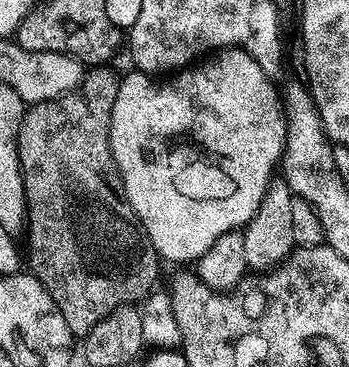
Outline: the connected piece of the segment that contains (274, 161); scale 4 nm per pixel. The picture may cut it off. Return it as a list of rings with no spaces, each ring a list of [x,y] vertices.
[[[226,48],[220,52],[214,53],[212,56],[206,57],[200,64],[194,64],[180,71],[180,73],[178,73],[172,80],[158,80],[152,74],[143,74],[140,72],[132,73],[133,74],[127,76],[124,75],[124,77],[121,78],[121,83],[119,84],[119,96],[115,96],[115,108],[111,108],[111,136],[109,139],[111,140],[113,159],[121,173],[121,179],[125,185],[125,195],[129,198],[131,208],[137,214],[137,218],[140,220],[142,228],[147,232],[147,236],[151,240],[153,247],[156,248],[158,255],[160,255],[164,261],[166,258],[169,262],[185,262],[181,264],[193,264],[196,263],[197,259],[203,256],[203,252],[207,252],[207,248],[211,248],[211,244],[215,244],[215,240],[219,240],[219,236],[223,236],[231,230],[243,228],[251,220],[251,216],[255,216],[255,212],[259,208],[259,204],[263,200],[263,196],[265,195],[270,182],[272,182],[275,177],[275,167],[280,163],[281,154],[285,150],[285,107],[283,105],[283,98],[279,93],[279,90],[276,90],[276,88],[273,87],[274,79],[263,72],[261,65],[247,52],[243,52],[236,48]]]

